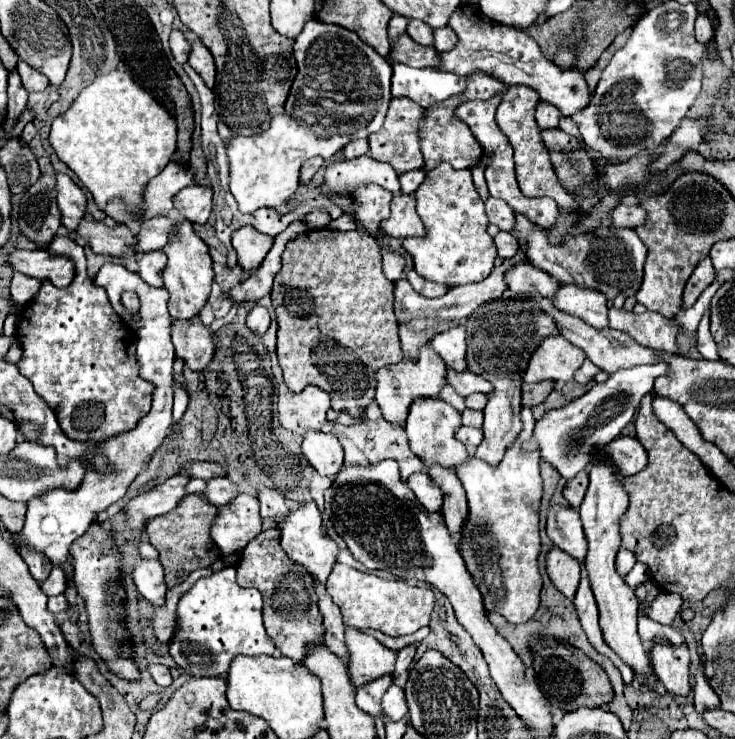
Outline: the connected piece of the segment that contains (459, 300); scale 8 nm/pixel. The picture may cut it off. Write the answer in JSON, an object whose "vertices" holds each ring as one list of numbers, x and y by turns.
{"vertices":[[519,248,519,252,505,260,501,266,495,266,493,272,489,274,489,278,477,282,477,284,465,284,465,286,453,286,449,288,443,296,439,298,425,298,419,292,413,290,413,286,401,278,395,282,395,316,399,322,399,336,401,336,401,350,407,358,417,358,419,356,419,348,425,346,433,336,451,330,453,326,459,326,463,320,467,320,481,304,485,302,493,302,499,300,501,294,507,290,507,282,505,282,505,272,509,268,513,268,515,264,527,262,527,254,523,248]]}

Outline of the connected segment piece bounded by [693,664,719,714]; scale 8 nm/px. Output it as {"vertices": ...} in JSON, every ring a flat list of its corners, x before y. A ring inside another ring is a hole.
{"vertices":[[703,664,699,666,699,672,695,676,695,688,693,688,693,698,695,698,695,710,703,714,709,708,719,708,719,696,715,696,713,688,707,684,707,678,703,674]]}

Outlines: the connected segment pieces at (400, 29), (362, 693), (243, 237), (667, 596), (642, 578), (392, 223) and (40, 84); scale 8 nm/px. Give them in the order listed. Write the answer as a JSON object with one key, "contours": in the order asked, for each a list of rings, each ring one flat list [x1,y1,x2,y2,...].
{"contours":[[[395,14,395,16,391,18,391,22,389,22,389,40,391,40,391,44,397,40,399,34,405,32,407,24,409,24,409,18,405,18,405,16]],[[383,676,383,680,373,680,371,684,365,684,363,688,357,688,357,706,367,712,373,718,379,718,381,722,387,722,389,718,383,714,381,698,385,690,393,684,391,676]],[[239,228,233,232,233,248,237,250,239,256,239,266,243,270,253,270,257,268,267,252,271,250,275,238,267,236,263,232,257,232,255,228]],[[661,592,653,602,651,608,647,608,647,618,659,622,659,624,671,624,683,604,683,598,673,592]],[[637,562,637,564,633,566,633,570,625,576,625,582,627,582,627,586,631,586,631,588,635,588,635,586,647,582,647,580,649,580,647,568,643,568,643,564,639,564,639,562]],[[397,194,391,200,391,218,383,222,383,232,393,238,425,236,425,226,415,210,413,194]],[[19,60,17,70,19,70,19,76,21,76,23,86,27,88,27,92,43,92,49,86,49,80,41,72,37,72,29,64,25,64,23,60]]]}

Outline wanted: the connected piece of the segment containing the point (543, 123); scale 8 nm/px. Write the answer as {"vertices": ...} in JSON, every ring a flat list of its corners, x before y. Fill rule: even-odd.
{"vertices":[[541,102,541,104,537,106,537,124,539,124,541,130,557,128,559,116,561,116,561,112,559,112,555,106,547,104,547,102]]}

